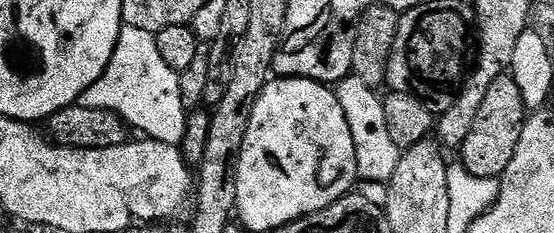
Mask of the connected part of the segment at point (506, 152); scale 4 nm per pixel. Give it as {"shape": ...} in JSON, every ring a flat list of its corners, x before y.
{"shape":[[510,75,493,79,485,91,485,100,481,103,481,111,477,111,477,119,473,122,473,131,465,138,461,146,461,163,473,175,502,178,503,172,513,159,513,151,517,151,517,143,521,139,523,125,527,121,529,110,521,99,521,91]]}

